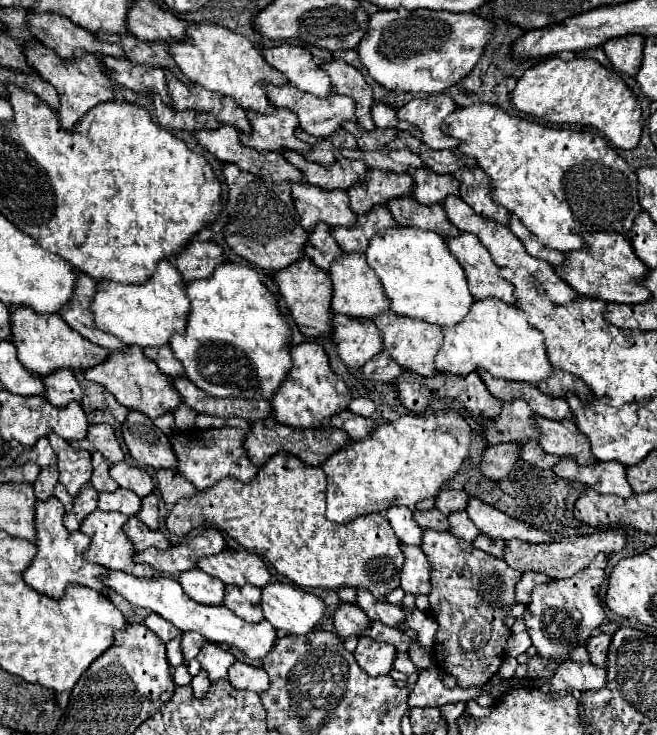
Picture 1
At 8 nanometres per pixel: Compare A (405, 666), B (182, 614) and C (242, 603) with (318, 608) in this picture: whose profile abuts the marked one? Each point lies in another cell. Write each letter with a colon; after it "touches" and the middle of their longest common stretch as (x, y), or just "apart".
A: apart
B: touches (272, 625)
C: touches (260, 604)

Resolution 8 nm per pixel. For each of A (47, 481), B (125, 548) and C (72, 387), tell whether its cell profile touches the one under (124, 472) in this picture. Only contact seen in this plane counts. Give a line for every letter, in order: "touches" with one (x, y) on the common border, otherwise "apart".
A: apart
B: apart
C: apart

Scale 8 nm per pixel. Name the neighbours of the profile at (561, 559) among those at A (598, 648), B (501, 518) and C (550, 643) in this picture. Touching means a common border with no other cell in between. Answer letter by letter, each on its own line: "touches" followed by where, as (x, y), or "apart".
A: apart
B: touches (530, 541)
C: touches (582, 568)

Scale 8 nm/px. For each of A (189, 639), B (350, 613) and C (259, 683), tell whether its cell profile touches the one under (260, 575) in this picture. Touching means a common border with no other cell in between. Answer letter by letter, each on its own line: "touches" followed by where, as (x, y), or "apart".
A: apart
B: apart
C: apart

